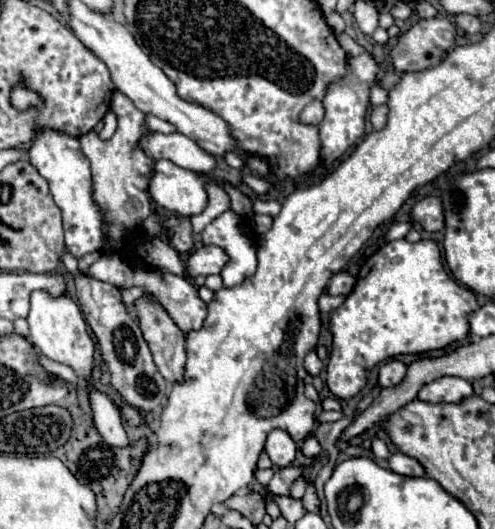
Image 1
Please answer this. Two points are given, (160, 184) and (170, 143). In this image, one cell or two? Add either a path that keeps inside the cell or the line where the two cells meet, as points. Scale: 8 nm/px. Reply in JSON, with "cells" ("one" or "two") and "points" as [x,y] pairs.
{"cells":"two","points":[[157,161],[163,159],[170,160],[170,162],[174,162],[174,164],[177,164],[182,168],[187,168],[199,173],[208,174]]}

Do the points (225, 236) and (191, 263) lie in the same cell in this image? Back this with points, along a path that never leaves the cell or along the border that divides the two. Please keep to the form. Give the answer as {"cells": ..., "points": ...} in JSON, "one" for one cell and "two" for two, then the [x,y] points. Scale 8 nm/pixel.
{"cells":"two","points":[[200,244],[213,244],[227,252],[230,261],[224,266],[220,275]]}

